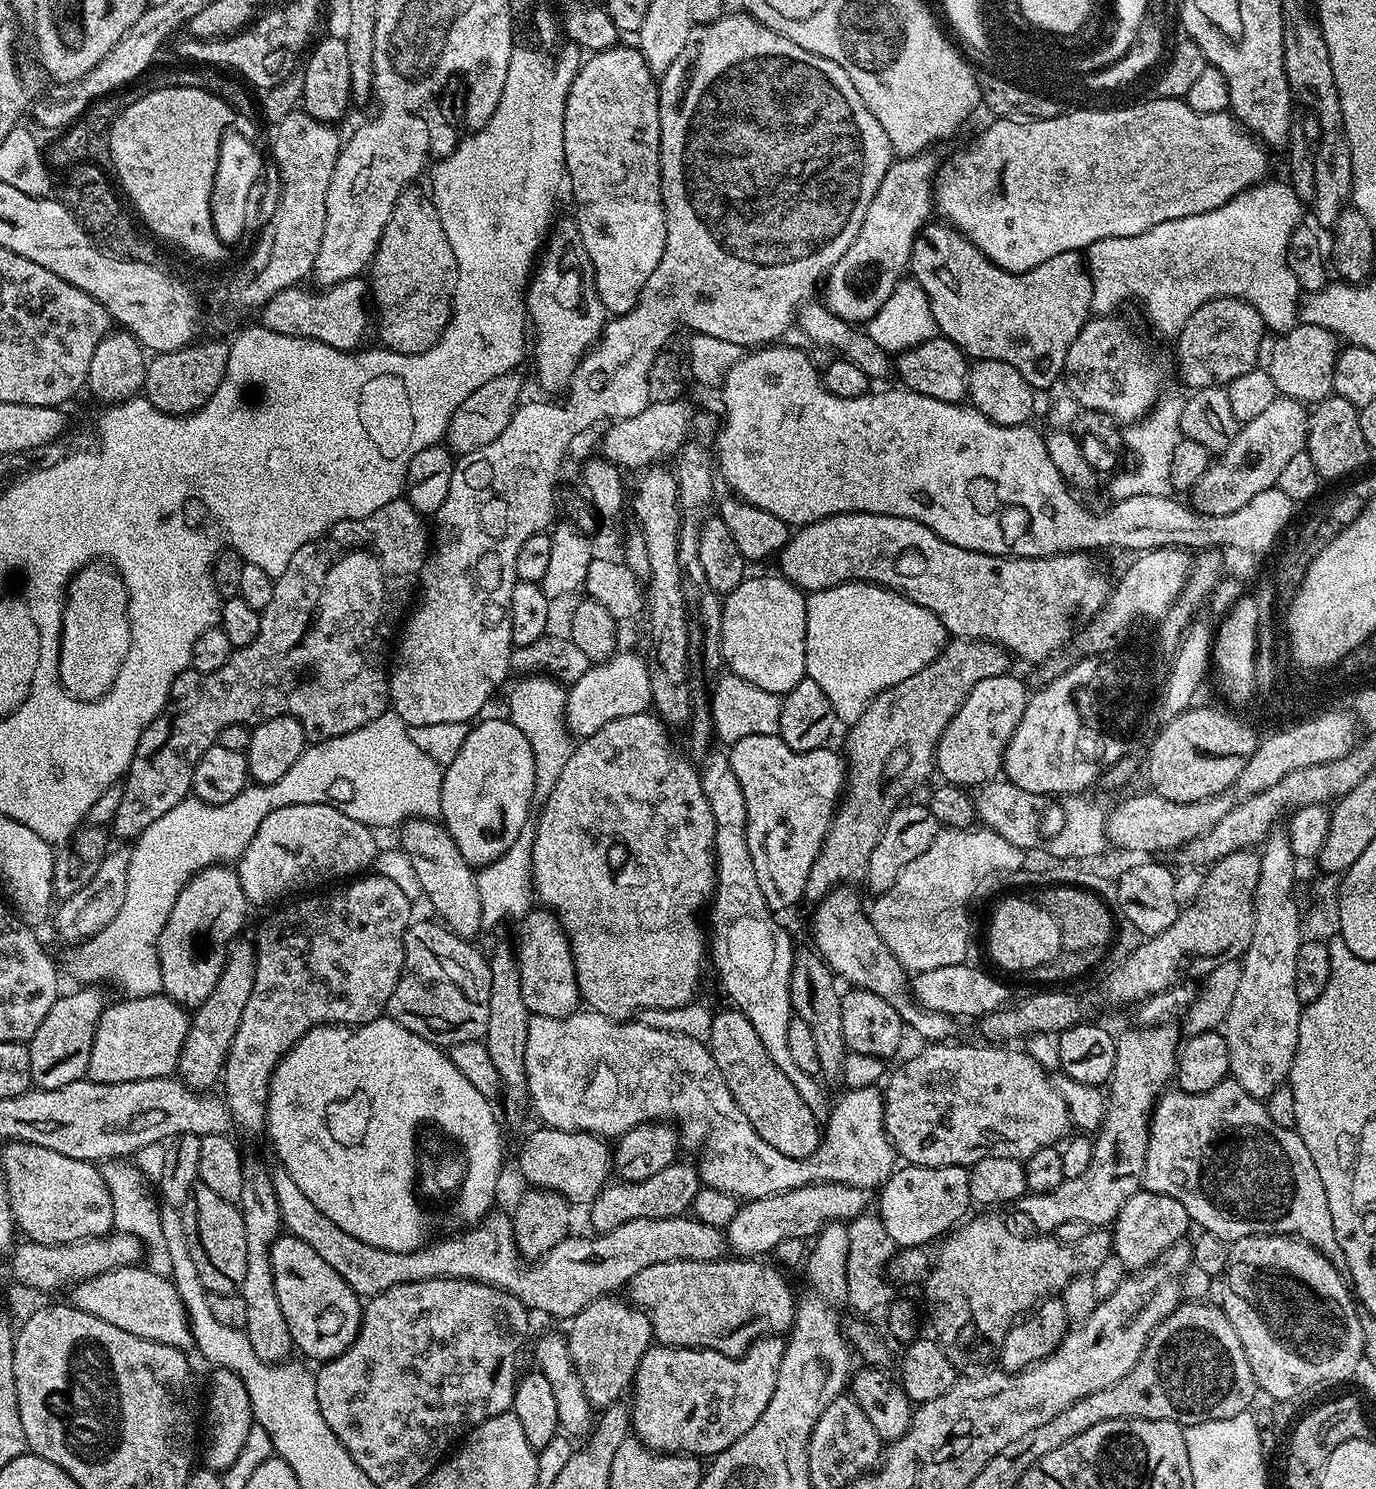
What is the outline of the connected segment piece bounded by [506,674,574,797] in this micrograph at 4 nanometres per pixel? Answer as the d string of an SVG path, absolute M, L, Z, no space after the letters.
M524 674L519 679L508 692L506 716L518 730L522 730L522 734L526 734L526 742L530 742L534 754L534 778L538 781L539 795L545 797L554 790L554 782L558 782L562 766L566 766L566 758L570 758L574 747L574 737L564 722L566 688L560 680L548 674Z

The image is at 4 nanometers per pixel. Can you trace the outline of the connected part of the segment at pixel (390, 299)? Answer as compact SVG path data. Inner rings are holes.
M420 186L405 188L398 198L390 214L390 222L386 222L382 230L370 265L370 292L375 307L376 304L380 307L379 343L389 352L398 354L422 354L438 342L444 327L448 325L448 319L452 317L452 303L458 286L458 258L454 258L446 230L442 230L442 218L436 209L436 202L425 189L423 192L416 187Z

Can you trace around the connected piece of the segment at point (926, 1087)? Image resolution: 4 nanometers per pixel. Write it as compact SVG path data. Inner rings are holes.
M956 1042L925 1043L923 1045L925 1048L921 1052L914 1053L893 1076L891 1073L883 1085L884 1128L888 1132L888 1137L892 1139L892 1147L896 1149L896 1155L901 1161L918 1166L958 1166L959 1164L971 1166L982 1158L1014 1158L1023 1162L1029 1160L1034 1154L1038 1154L1038 1150L1059 1145L1069 1135L1073 1122L1066 1102L1057 1090L1053 1077L1048 1077L1051 1075L1030 1054L1019 1047L1012 1048L1016 1046L993 1046L988 1042L980 1042L984 1044L954 1043Z

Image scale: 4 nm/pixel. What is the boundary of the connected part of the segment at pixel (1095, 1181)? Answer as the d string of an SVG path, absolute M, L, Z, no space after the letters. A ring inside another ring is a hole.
M1176 1022L1166 1024L1150 1024L1128 1028L1116 1036L1116 1057L1110 1081L1112 1093L1107 1093L1104 1119L1094 1136L1094 1158L1090 1158L1090 1166L1078 1174L1078 1178L1064 1179L1054 1190L1034 1192L1016 1201L1014 1208L1018 1210L1040 1234L1055 1233L1062 1222L1086 1222L1089 1226L1108 1226L1115 1221L1118 1210L1126 1206L1126 1198L1141 1191L1146 1170L1146 1150L1148 1149L1148 1126L1152 1123L1152 1110L1156 1101L1164 1095L1173 1083L1176 1074L1176 1057L1182 1043L1181 1025Z

